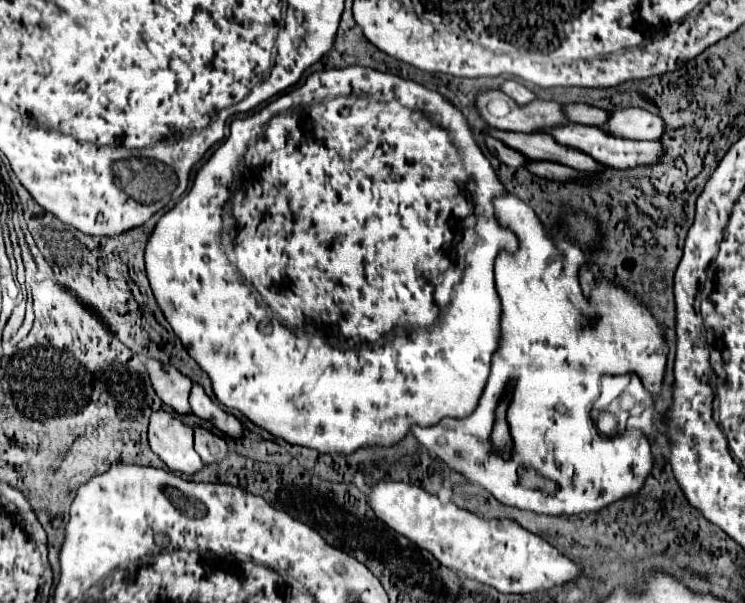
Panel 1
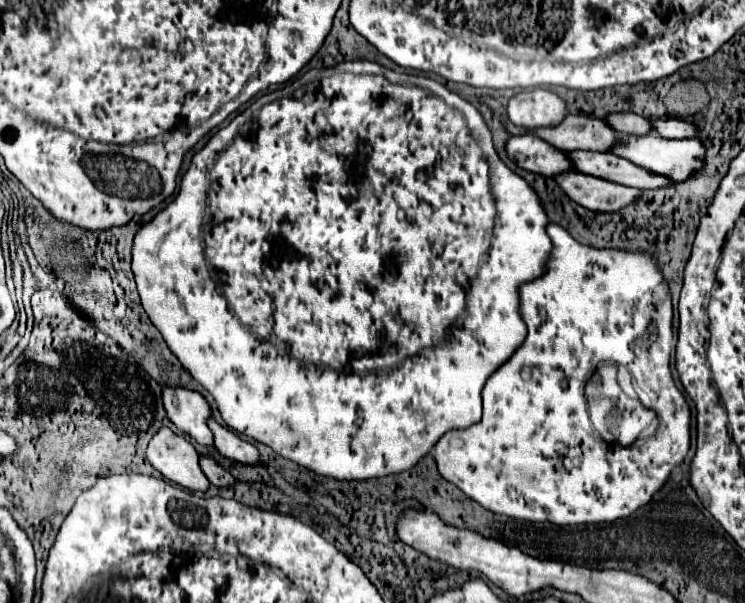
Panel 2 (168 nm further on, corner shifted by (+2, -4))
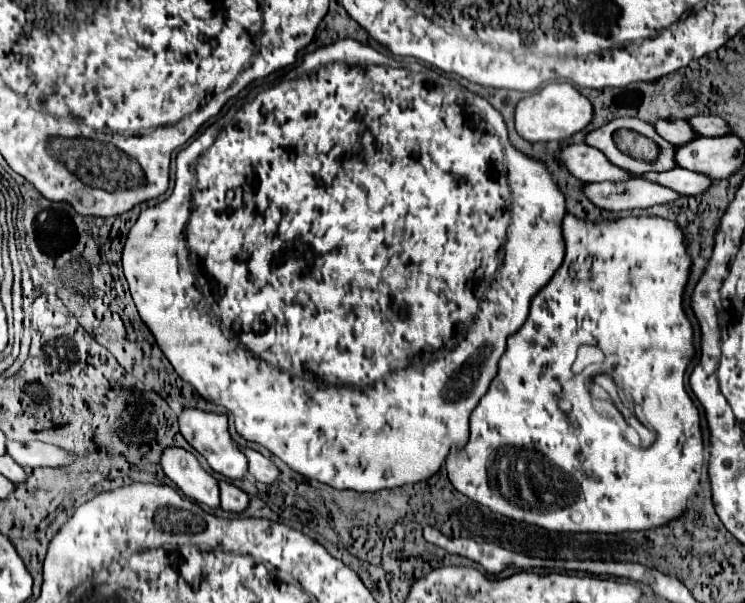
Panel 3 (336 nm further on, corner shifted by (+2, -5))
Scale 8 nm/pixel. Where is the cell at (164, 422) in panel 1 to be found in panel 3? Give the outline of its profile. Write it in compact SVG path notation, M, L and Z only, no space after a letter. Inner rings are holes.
M166 447L160 457L162 471L178 485L178 489L192 501L202 503L210 509L220 507L218 481L206 473L198 459L180 447Z

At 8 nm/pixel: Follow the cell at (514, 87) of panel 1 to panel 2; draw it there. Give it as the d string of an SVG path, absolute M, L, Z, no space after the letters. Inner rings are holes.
M534 88L516 94L508 104L508 118L514 126L536 130L542 126L556 126L568 114L566 102L550 90Z

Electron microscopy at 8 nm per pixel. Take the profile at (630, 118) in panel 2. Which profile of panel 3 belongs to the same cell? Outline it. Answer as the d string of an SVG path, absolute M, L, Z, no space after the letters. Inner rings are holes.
M658 119L658 121L652 121L652 127L656 129L656 133L662 139L666 139L672 145L686 143L686 141L696 137L690 131L690 125L686 121L682 121L682 119Z

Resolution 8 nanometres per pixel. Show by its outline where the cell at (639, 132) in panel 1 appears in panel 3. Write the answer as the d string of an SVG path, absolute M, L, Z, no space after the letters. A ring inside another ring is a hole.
M698 115L698 117L692 117L688 121L690 121L690 129L702 137L720 137L720 135L728 133L726 123L722 123L722 119L712 117L712 115L710 117Z

